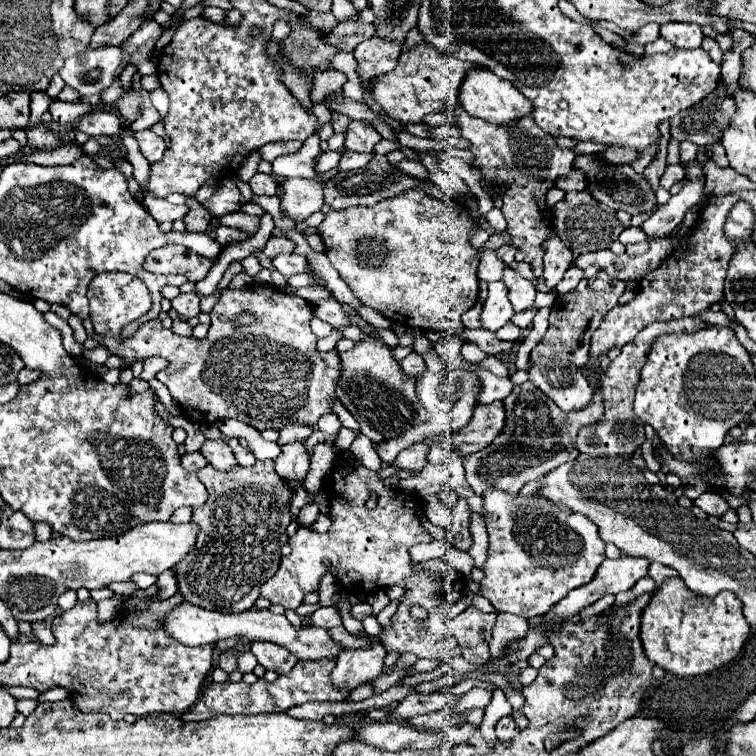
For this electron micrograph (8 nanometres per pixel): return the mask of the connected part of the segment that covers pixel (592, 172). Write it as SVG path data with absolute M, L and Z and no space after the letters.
M580 154L580 156L576 156L574 168L584 174L590 196L596 202L606 204L612 210L624 210L630 216L634 216L634 214L652 212L656 206L654 190L650 188L650 184L646 182L646 178L642 174L634 172L634 168L630 164L610 164L610 162L600 160L596 154Z

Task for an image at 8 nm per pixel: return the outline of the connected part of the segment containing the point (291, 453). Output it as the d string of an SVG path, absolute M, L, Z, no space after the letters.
M290 442L290 444L284 444L280 446L282 448L282 454L274 460L274 466L276 466L276 472L280 476L284 476L292 488L294 488L294 500L292 500L292 514L296 516L298 510L308 504L310 500L318 502L320 508L324 508L324 500L326 496L322 492L318 492L316 496L308 496L306 490L302 488L302 480L304 476L308 474L310 470L310 458L312 458L312 452L306 450L304 442Z

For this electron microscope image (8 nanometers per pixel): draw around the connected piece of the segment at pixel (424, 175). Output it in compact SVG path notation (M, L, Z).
M402 160L400 164L396 164L404 174L412 176L412 178L420 178L420 180L428 180L428 170L422 166L420 160Z

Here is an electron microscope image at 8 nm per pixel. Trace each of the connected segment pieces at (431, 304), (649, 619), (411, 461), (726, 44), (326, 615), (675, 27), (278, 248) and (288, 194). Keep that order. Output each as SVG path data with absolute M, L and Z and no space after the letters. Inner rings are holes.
M404 192L404 196L394 196L392 200L382 200L380 204L368 208L332 210L326 214L326 220L318 226L318 230L332 266L340 272L342 280L364 306L370 306L394 324L408 328L424 332L446 330L456 336L464 332L460 318L478 302L478 260L474 258L476 248L468 242L472 220L468 218L466 206L432 200L424 192Z
M666 578L654 592L650 604L642 612L640 636L646 656L666 672L678 676L696 676L712 672L734 660L750 626L742 614L742 604L732 592L720 592L716 598L704 600L696 596L680 578Z
M412 444L410 448L406 448L398 454L398 458L394 460L394 466L398 470L406 470L406 472L420 472L428 464L426 462L428 450L430 448L426 444Z
M706 26L704 28L704 34L706 36L710 36L710 38L714 38L718 44L720 44L720 48L726 52L728 48L732 48L732 36L730 34L720 34L720 32L716 32L716 30L712 30L710 26Z
M320 606L312 616L310 616L310 622L314 626L322 626L322 628L334 628L334 626L340 626L342 620L340 620L340 612L334 608L334 606Z
M664 24L664 28L660 28L660 36L670 44L674 44L676 48L684 50L700 48L704 40L702 28L696 24Z
M272 236L264 248L264 254L268 258L274 258L276 254L282 254L282 252L286 252L286 254L294 252L294 242L288 238L282 238L282 236Z
M338 167L321 174L313 179L286 178L281 186L281 209L296 224L302 224L314 212L320 212L324 206L324 194L321 183L334 177L340 169Z

